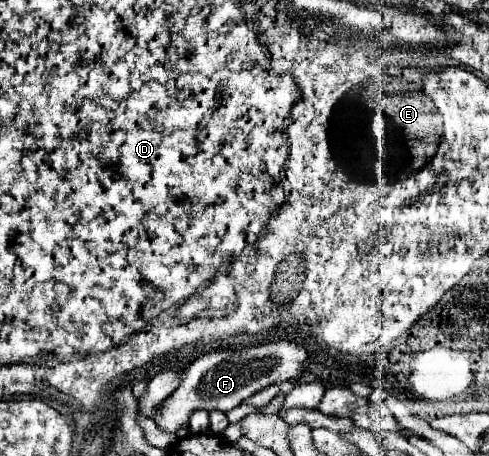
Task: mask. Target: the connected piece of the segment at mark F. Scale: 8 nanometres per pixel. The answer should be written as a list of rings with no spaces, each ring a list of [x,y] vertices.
[[[270,342],[252,348],[240,350],[220,350],[210,352],[192,362],[192,366],[184,372],[184,380],[178,390],[160,406],[156,416],[158,428],[176,434],[182,426],[188,426],[190,414],[196,410],[212,412],[214,408],[220,412],[230,412],[242,400],[252,396],[254,392],[284,380],[294,380],[302,374],[302,362],[306,360],[306,352],[302,346],[294,342]]]

